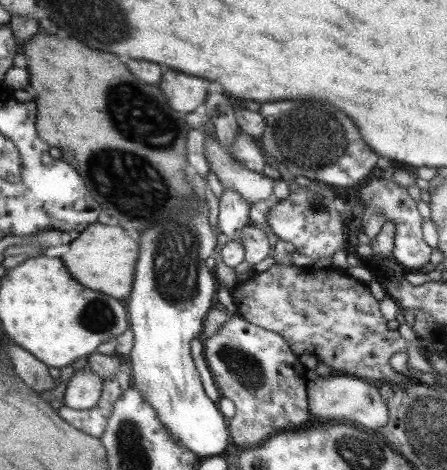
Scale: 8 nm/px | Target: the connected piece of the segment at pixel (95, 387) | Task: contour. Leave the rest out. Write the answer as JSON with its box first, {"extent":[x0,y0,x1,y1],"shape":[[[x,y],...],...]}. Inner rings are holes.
{"extent":[62,367,102,410],"shape":[[[89,367],[77,370],[66,384],[62,403],[71,409],[86,410],[97,405],[102,379]]]}

